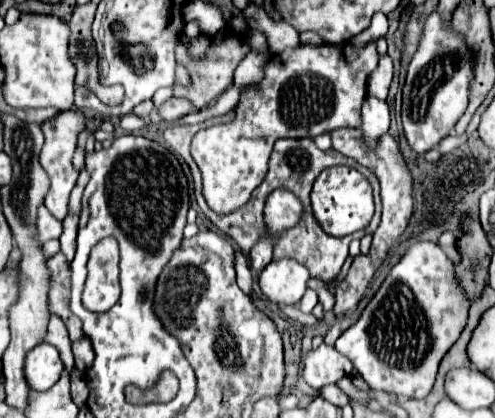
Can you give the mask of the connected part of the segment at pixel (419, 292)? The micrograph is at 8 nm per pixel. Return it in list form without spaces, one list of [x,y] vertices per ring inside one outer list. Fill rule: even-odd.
[[[416,242],[390,270],[384,284],[364,308],[360,320],[336,340],[336,348],[340,350],[340,354],[350,358],[354,368],[360,372],[360,376],[372,390],[420,400],[430,394],[440,360],[464,330],[468,320],[468,308],[470,300],[462,286],[458,286],[456,282],[454,264],[450,262],[450,258],[434,242]]]

